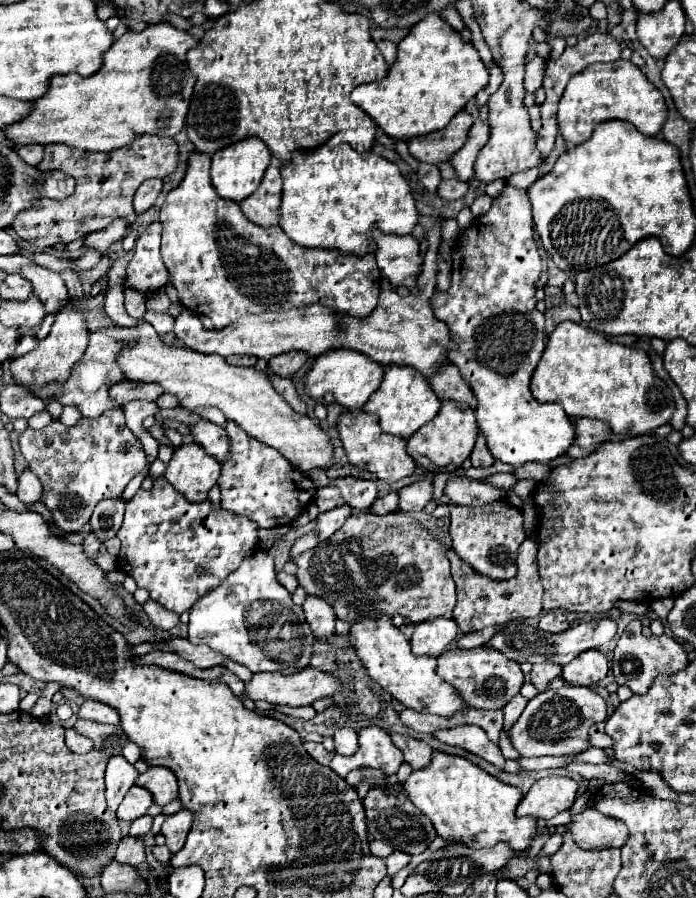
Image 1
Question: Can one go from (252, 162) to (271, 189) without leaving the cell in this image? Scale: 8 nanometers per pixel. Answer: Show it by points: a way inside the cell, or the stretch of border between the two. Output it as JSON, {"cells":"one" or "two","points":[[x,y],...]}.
{"cells":"two","points":[[239,203],[241,203],[241,200],[248,199],[253,192],[257,191],[265,175],[265,170],[273,161]]}

